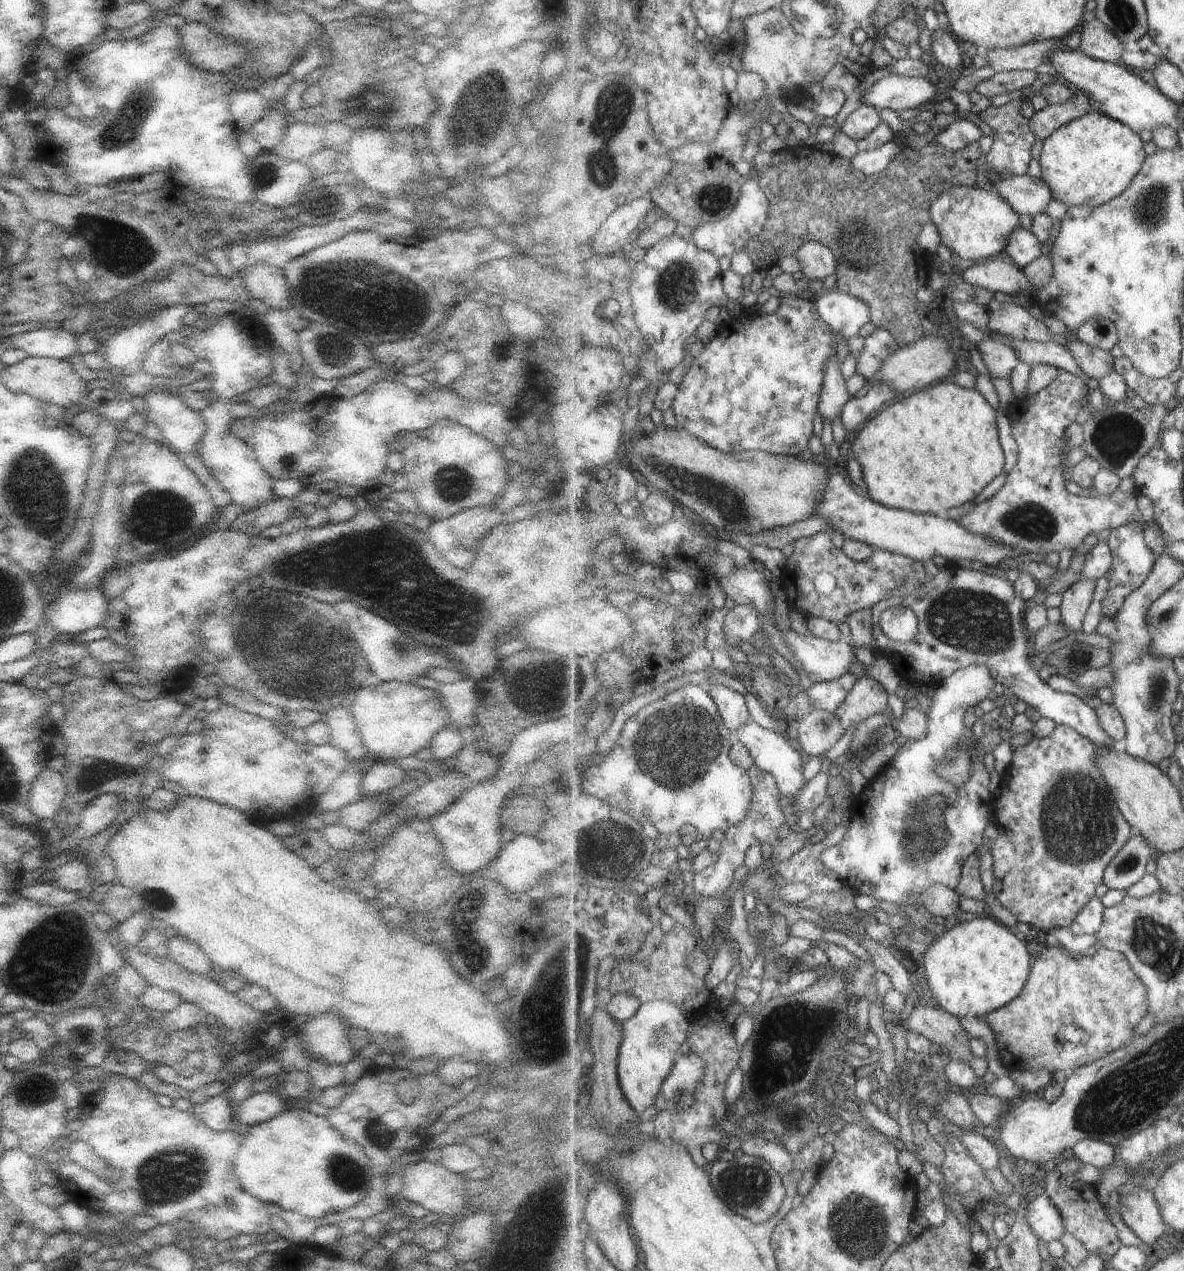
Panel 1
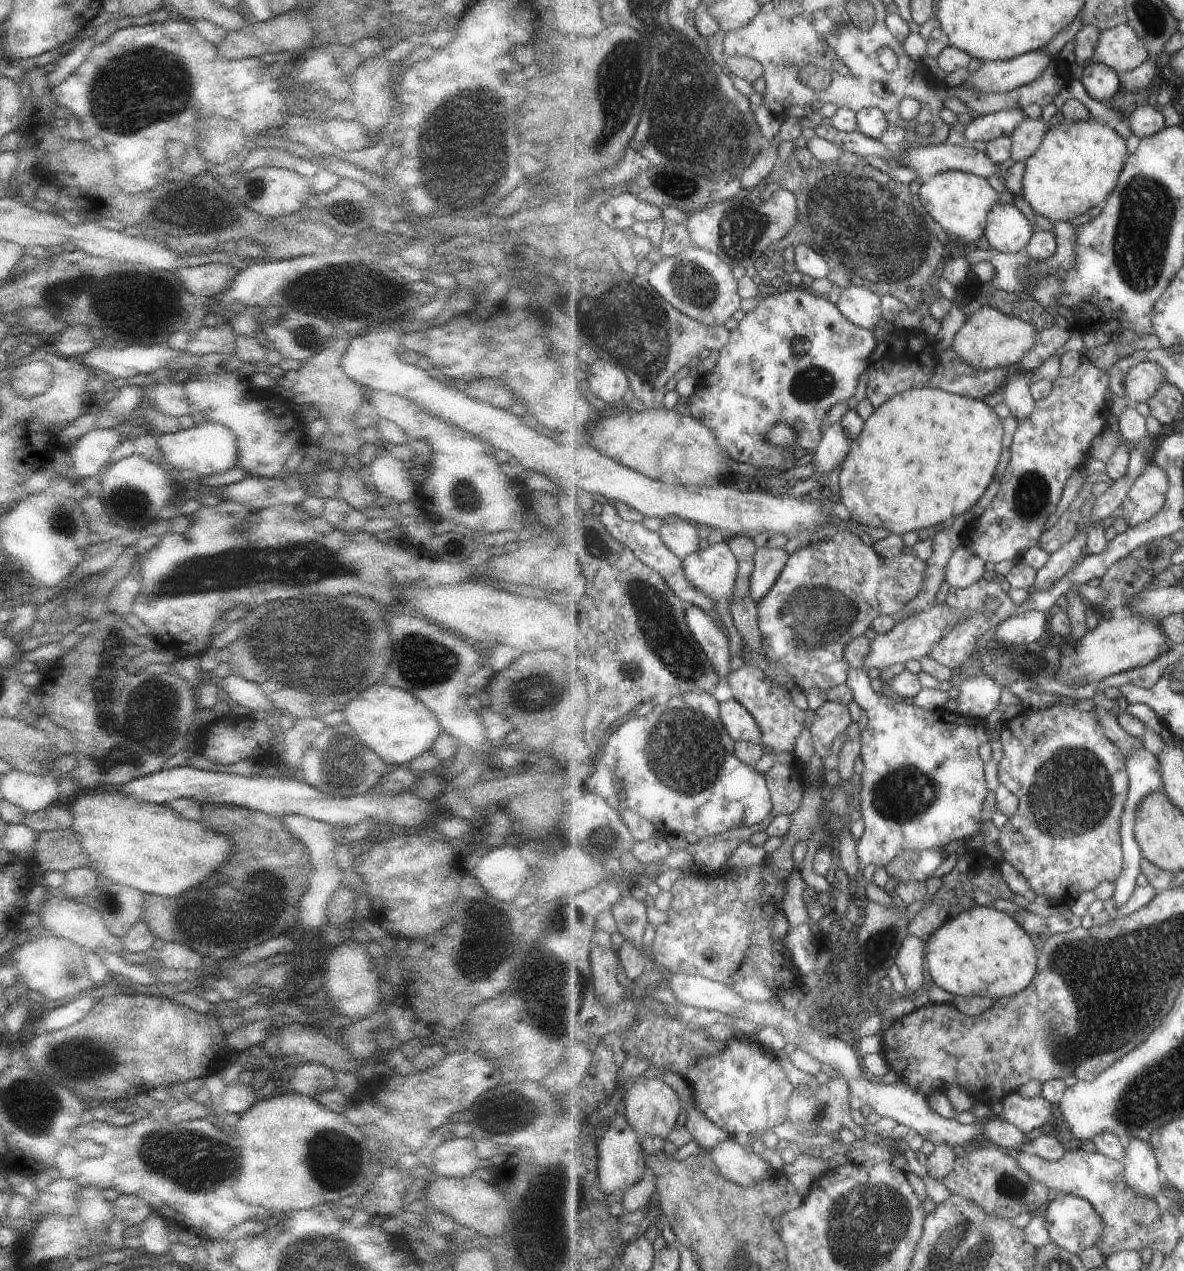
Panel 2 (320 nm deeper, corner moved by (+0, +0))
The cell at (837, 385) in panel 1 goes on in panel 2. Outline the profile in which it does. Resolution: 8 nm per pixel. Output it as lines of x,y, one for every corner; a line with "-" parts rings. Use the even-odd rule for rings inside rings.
837,422
822,432
822,440
814,451
815,472
828,476
835,468
842,467
853,446
853,440
847,438
843,424

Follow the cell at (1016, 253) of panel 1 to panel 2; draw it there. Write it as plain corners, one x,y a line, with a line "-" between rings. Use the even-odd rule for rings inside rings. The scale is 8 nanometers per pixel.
997,204
989,214
984,242
1000,253
1016,253
1026,249
1033,238
1035,226
1023,204

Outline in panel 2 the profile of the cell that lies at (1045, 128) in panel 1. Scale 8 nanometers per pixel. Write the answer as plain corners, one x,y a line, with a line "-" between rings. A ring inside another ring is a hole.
1025,118
1015,132
1011,134
1013,140
1011,159
1015,163
1027,161
1040,148
1051,125
1042,118

